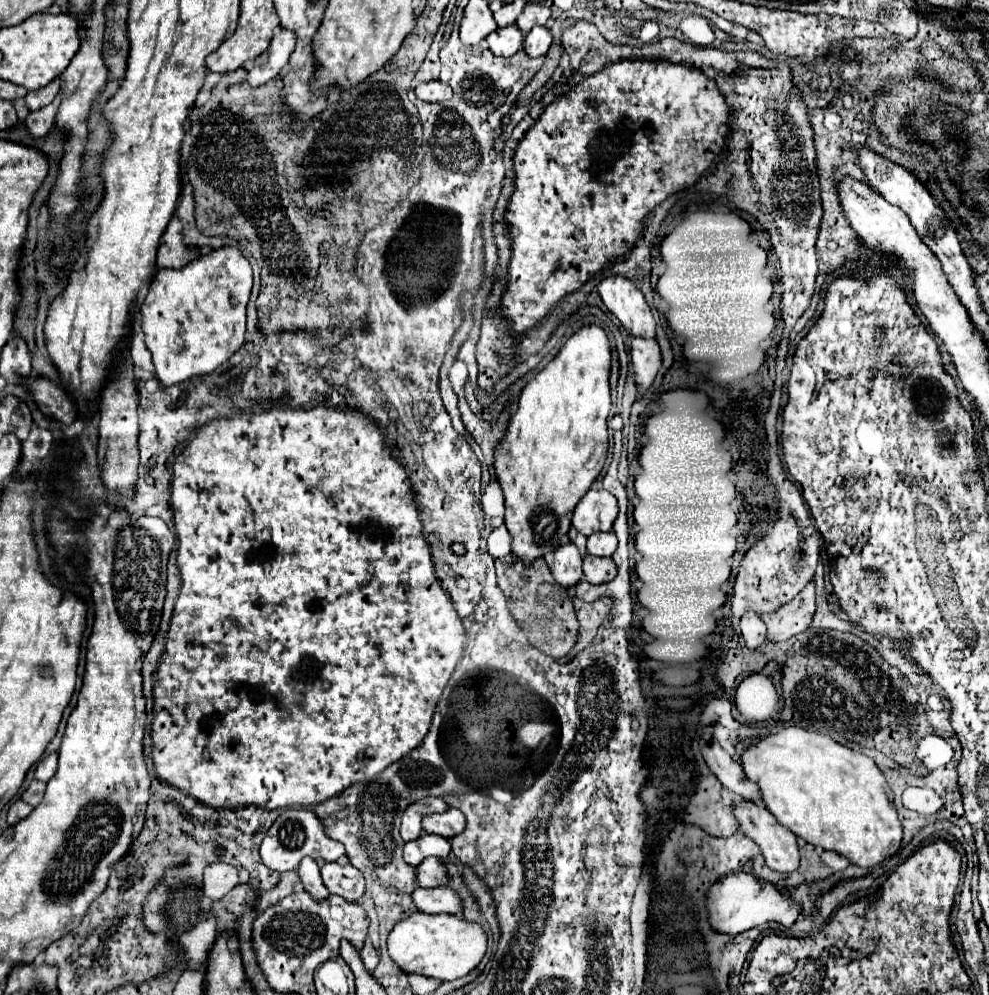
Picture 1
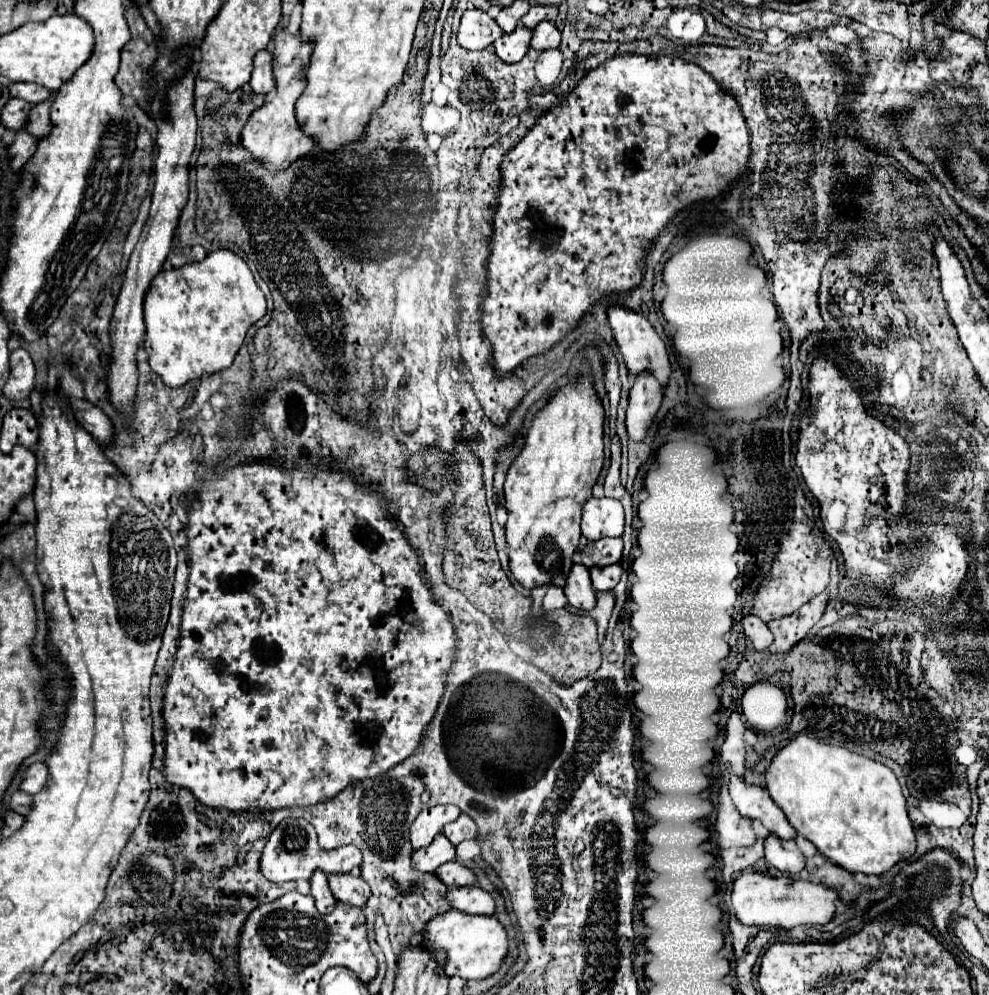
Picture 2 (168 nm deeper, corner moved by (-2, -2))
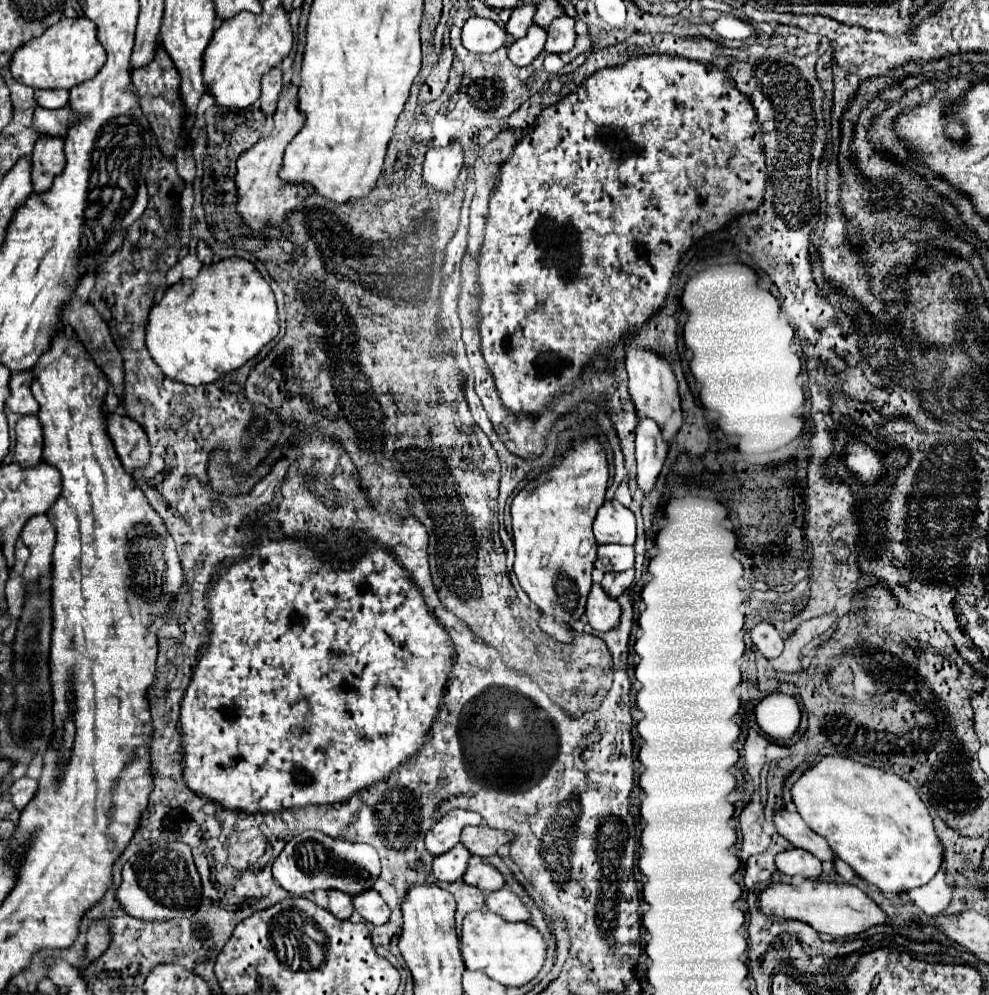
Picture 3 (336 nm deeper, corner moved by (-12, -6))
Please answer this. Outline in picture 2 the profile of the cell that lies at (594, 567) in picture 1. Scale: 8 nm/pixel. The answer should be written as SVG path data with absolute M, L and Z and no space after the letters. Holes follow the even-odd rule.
M608 565L608 567L592 567L590 569L592 575L592 585L596 591L610 591L616 587L616 583L620 581L622 575L622 567L620 565Z

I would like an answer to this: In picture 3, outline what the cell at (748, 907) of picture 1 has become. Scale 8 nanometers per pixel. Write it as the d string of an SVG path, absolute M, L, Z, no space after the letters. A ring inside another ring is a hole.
M806 879L800 885L792 883L770 883L756 897L756 905L762 915L776 921L804 921L812 925L818 933L828 933L834 937L846 937L862 933L872 925L886 921L884 911L858 887L846 883L820 883Z

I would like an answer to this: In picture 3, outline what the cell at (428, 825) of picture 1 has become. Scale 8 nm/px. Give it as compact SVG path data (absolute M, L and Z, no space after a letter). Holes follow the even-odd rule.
M486 825L464 827L464 831L462 831L462 845L472 855L480 855L480 857L496 855L498 847L502 847L510 839L512 839L512 835L508 835L506 831L498 831L498 829L486 827Z

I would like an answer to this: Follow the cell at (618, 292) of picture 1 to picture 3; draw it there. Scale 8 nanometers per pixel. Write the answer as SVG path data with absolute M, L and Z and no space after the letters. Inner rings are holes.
M626 345L626 371L628 371L628 391L632 397L632 403L642 417L652 417L660 429L664 439L670 443L676 431L682 425L682 411L680 411L680 395L678 395L678 381L674 375L674 369L668 359L658 355L656 351Z

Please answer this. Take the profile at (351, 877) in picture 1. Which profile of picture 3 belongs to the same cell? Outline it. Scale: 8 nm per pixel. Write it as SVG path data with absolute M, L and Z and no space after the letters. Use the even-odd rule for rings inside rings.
M368 889L358 895L352 895L352 903L354 909L362 915L362 919L372 925L382 925L390 917L390 907L376 889Z

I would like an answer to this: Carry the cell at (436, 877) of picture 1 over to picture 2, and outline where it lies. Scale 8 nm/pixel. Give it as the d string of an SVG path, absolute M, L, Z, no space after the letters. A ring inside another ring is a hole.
M450 861L450 863L442 865L436 871L436 875L440 877L442 883L446 883L448 889L450 887L464 887L464 885L474 885L476 883L476 873L470 867L458 863L458 861Z

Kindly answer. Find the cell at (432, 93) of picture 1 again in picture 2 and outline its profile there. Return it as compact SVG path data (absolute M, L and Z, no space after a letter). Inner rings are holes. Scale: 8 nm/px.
M428 103L424 107L422 115L422 133L424 135L440 135L448 137L452 131L456 131L460 123L460 115L452 107L436 107L434 103Z

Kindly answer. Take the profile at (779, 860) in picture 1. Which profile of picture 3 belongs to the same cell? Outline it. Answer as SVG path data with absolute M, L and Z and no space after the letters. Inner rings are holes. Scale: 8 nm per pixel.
M788 849L776 855L776 865L784 875L816 879L822 873L820 859L804 849Z

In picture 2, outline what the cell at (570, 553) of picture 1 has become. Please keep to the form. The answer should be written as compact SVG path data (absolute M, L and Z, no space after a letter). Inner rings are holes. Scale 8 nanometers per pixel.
M584 565L572 567L568 581L566 581L566 587L564 587L564 593L568 597L568 603L574 609L592 611L596 607L596 591L592 587L588 567L584 567Z

